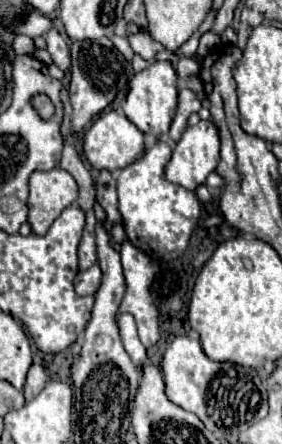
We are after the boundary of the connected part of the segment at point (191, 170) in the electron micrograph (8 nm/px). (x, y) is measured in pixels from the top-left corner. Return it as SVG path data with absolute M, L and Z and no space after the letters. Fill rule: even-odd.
M201 120L195 126L187 126L187 130L183 132L183 138L173 148L165 174L169 182L177 182L185 190L193 192L197 186L205 184L205 178L217 168L217 164L219 164L219 136L211 120Z

